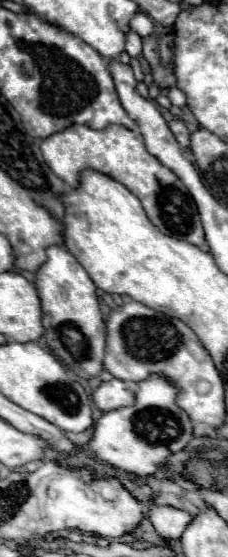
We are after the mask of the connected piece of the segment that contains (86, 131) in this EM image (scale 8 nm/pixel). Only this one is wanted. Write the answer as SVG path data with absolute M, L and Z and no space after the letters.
M71 125L69 129L43 139L41 153L53 173L61 177L69 187L75 189L79 185L81 173L85 169L105 173L125 185L141 201L149 221L153 221L153 225L161 229L161 233L177 237L181 241L189 241L197 247L205 243L199 213L189 191L167 167L163 167L153 155L147 153L139 131L131 131L123 125L109 125L103 131L89 129L87 125Z

